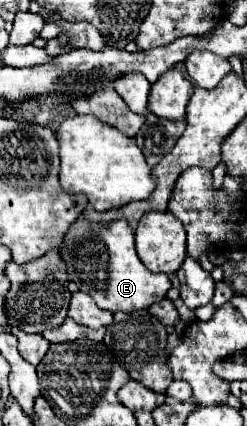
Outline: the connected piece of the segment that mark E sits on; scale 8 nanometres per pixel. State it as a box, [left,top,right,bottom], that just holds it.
[61,218,171,312]

